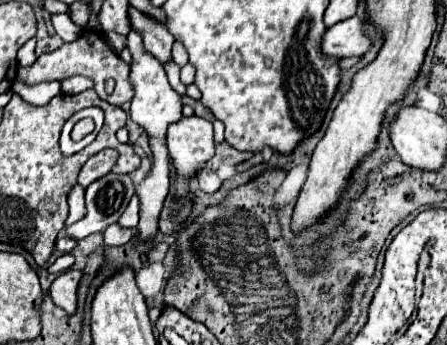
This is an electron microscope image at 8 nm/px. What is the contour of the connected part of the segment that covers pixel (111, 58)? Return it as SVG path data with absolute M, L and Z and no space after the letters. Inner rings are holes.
M82 31L82 35L76 39L76 41L72 41L72 43L64 43L62 47L58 47L58 49L54 49L54 51L50 51L50 53L46 53L46 55L40 55L32 65L28 65L28 67L20 67L18 69L18 81L22 81L22 83L28 83L28 85L36 85L36 83L42 83L42 81L64 81L64 79L68 79L68 77L72 77L72 75L82 75L82 77L88 77L88 79L92 79L94 81L94 91L102 97L102 99L110 99L108 95L106 95L106 91L104 91L104 83L108 81L108 79L114 79L116 81L116 91L112 93L112 105L124 105L124 103L128 103L130 99L132 99L132 95L134 95L134 91L132 91L132 87L130 87L130 83L128 83L128 63L126 61L122 61L112 49L110 49L110 45L106 43L106 39L104 37L100 37L100 33L98 31Z

